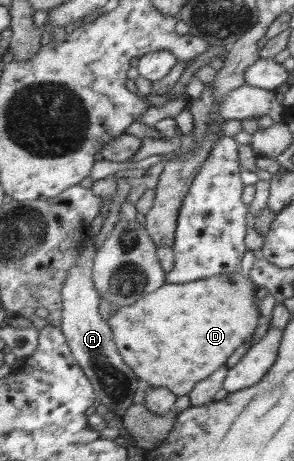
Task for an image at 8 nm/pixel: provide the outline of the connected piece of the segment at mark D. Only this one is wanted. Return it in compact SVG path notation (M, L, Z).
M240 272L185 284L167 282L135 304L120 307L108 321L114 329L114 341L118 344L123 360L134 369L139 380L145 380L148 386L167 387L177 396L185 396L194 390L197 383L209 378L225 365L239 347L249 342L261 318L258 289L259 286L250 275Z

